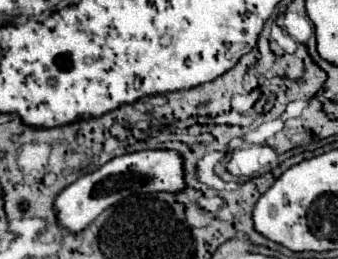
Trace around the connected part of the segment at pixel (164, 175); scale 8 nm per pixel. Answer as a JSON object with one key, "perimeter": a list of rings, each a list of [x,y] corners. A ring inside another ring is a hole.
{"perimeter":[[[142,150],[124,156],[116,156],[98,170],[84,174],[74,184],[66,186],[54,200],[56,222],[70,234],[82,232],[102,210],[112,206],[114,202],[126,198],[136,192],[178,192],[184,188],[182,176],[182,158],[172,150]],[[138,186],[138,188],[136,188]]]}

